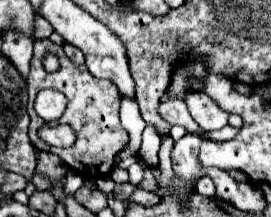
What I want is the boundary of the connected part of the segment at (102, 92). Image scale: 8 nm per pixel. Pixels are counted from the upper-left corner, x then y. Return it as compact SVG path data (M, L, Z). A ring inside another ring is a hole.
M51 40L45 42L35 42L35 54L31 60L31 72L27 76L27 88L29 88L29 104L27 104L27 112L31 116L31 124L29 124L29 138L33 142L35 148L39 150L47 150L57 154L71 170L75 170L77 174L109 174L113 170L115 164L115 156L129 144L129 134L127 130L123 130L121 122L119 122L119 92L115 88L113 82L107 80L97 80L87 68L83 66L75 66L63 52L61 46L53 44ZM45 54L55 54L59 58L59 70L57 72L47 72L43 68L43 58ZM45 88L53 88L65 94L67 98L67 108L63 112L61 118L47 122L49 126L59 126L59 124L69 124L75 130L75 144L69 148L55 148L51 144L43 144L43 140L39 140L39 130L45 124L43 118L37 116L33 102L39 90Z

